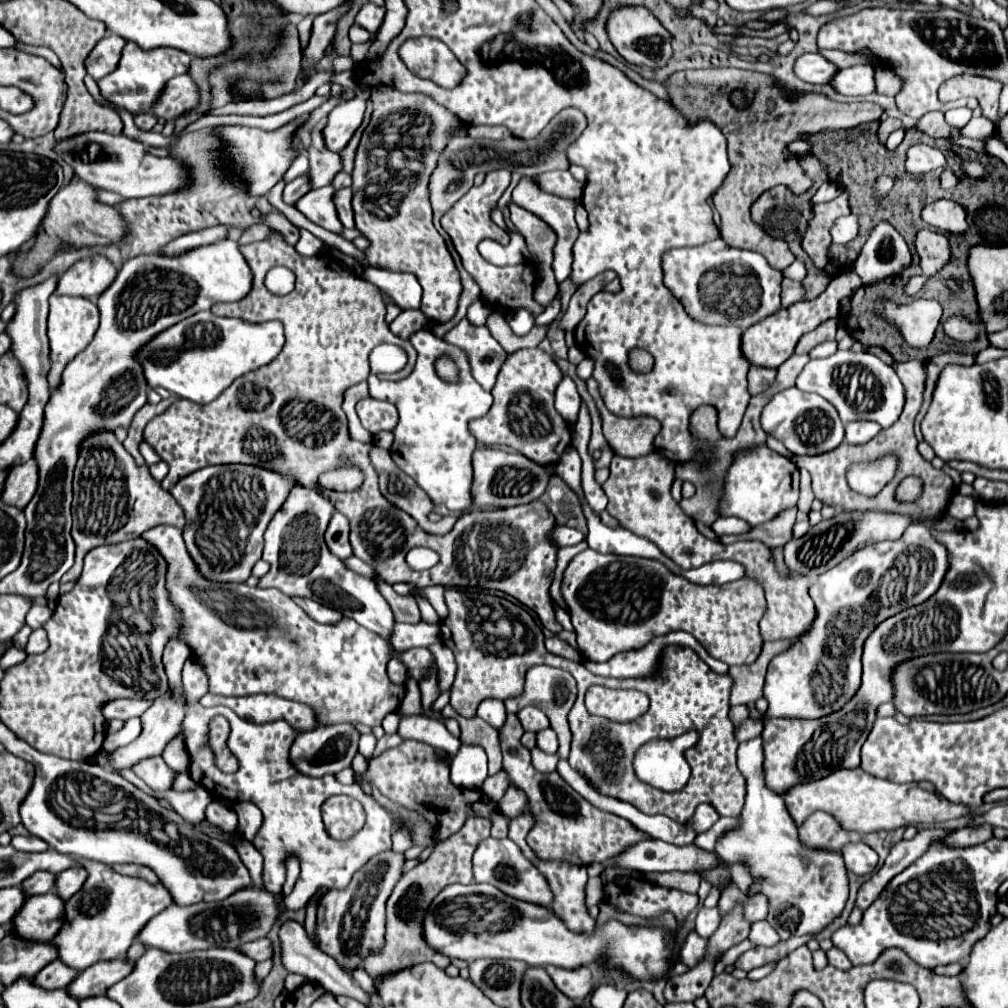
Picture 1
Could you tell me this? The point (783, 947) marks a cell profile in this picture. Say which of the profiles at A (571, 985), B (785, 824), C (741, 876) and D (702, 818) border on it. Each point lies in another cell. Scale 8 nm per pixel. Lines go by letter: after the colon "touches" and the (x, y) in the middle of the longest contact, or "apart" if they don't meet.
A: apart
B: touches (797, 936)
C: apart
D: apart

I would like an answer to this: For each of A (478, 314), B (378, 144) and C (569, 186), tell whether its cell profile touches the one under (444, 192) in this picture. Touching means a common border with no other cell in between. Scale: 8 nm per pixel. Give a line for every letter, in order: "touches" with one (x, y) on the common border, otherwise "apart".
A: touches (471, 304)
B: touches (441, 234)
C: touches (552, 170)

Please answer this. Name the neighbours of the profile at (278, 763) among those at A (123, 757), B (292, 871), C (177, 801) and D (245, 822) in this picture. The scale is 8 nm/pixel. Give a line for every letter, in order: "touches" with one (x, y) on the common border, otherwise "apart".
A: touches (183, 718)
B: touches (286, 870)
C: touches (206, 790)
D: touches (259, 809)

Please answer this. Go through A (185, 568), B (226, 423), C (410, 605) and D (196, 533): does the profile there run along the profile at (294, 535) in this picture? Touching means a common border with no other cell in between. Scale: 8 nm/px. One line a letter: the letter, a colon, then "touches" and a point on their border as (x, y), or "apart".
A: touches (366, 627)
B: touches (306, 487)
C: touches (385, 599)
D: touches (272, 518)

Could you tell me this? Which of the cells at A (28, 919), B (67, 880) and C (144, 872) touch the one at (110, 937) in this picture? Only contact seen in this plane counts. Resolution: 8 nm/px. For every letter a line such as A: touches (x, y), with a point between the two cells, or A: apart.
A: touches (63, 919)
B: touches (84, 881)
C: touches (133, 876)

